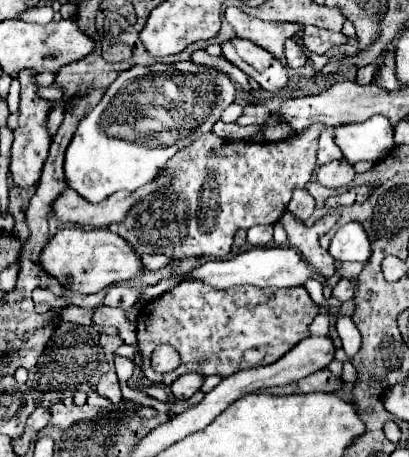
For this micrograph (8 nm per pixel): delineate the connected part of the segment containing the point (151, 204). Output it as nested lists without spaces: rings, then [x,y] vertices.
[[[314,123],[300,135],[276,143],[232,141],[206,133],[178,151],[162,173],[172,171],[172,183],[156,195],[148,195],[128,211],[120,223],[108,229],[124,237],[138,255],[162,253],[170,259],[216,257],[230,253],[238,229],[274,225],[286,211],[292,191],[304,187],[316,171],[316,139],[324,129]]]

